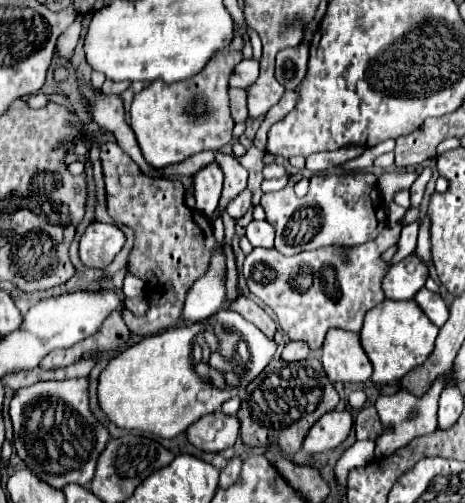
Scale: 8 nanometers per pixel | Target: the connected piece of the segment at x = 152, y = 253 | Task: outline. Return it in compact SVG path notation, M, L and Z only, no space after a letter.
M116 142L102 144L100 160L108 214L112 220L130 226L136 236L126 268L146 282L146 294L150 300L150 310L144 316L132 316L124 310L124 322L134 334L150 336L178 324L182 296L186 296L186 288L206 272L206 260L210 260L210 252L214 250L212 224L204 214L190 210L184 204L186 190L182 182L142 174L134 160L130 160Z

